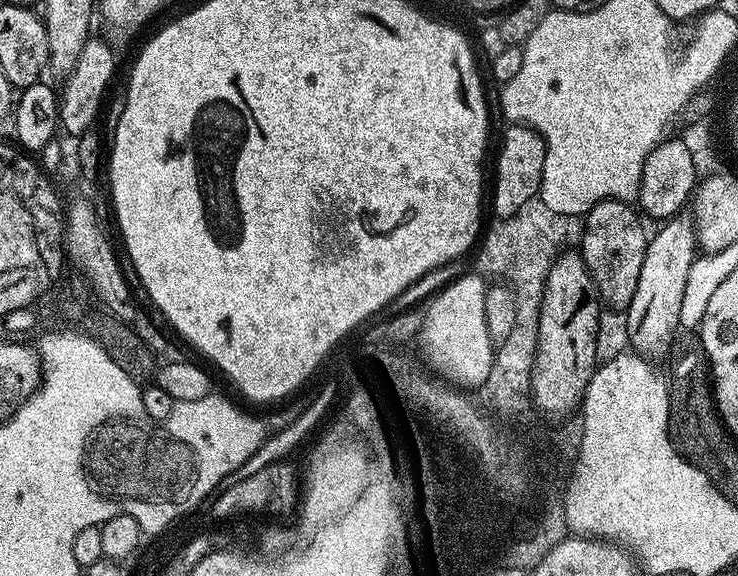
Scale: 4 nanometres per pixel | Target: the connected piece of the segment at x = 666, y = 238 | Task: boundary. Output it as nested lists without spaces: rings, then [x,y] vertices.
[[[688,214],[673,216],[651,233],[646,258],[642,258],[642,274],[638,274],[638,290],[627,306],[628,336],[633,349],[641,353],[660,352],[672,344],[676,328],[681,327],[682,298],[686,294],[686,278],[690,278],[690,266],[698,255],[697,221]]]

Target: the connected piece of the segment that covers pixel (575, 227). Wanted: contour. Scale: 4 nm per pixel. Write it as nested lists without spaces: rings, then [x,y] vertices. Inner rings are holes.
[[[536,197],[534,199],[529,200],[529,202],[526,202],[525,205],[521,207],[517,211],[516,214],[514,214],[511,218],[508,220],[500,220],[499,222],[495,222],[496,224],[492,224],[489,226],[487,225],[486,231],[483,233],[482,239],[479,241],[478,244],[478,252],[480,248],[480,264],[482,267],[485,268],[483,271],[485,273],[488,272],[505,272],[507,279],[511,282],[512,286],[516,290],[516,295],[520,297],[522,303],[520,308],[524,312],[524,316],[532,316],[533,310],[540,311],[540,297],[544,295],[544,283],[546,282],[546,278],[548,277],[548,271],[550,270],[550,266],[553,262],[556,261],[557,256],[560,255],[561,252],[565,251],[566,245],[564,244],[567,242],[567,240],[575,241],[577,237],[581,235],[582,232],[582,224],[579,219],[575,216],[563,216],[562,214],[554,214],[552,210],[544,202],[542,202],[539,197]]]

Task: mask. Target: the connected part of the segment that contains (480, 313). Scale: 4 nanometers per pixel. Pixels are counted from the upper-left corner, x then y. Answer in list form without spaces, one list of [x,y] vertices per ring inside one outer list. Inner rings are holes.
[[[465,274],[441,288],[435,299],[427,305],[424,324],[428,334],[427,347],[434,354],[444,356],[449,363],[447,375],[472,388],[478,384],[487,385],[494,353],[494,341],[488,332],[484,309],[486,280],[483,280],[483,275],[480,276]]]

